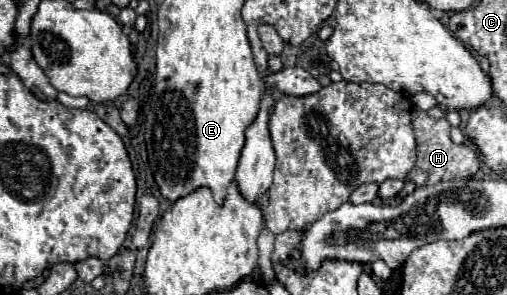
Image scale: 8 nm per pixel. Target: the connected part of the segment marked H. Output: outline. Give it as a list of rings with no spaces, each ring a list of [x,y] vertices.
[[[413,109],[411,115],[413,127],[415,127],[415,139],[417,139],[417,163],[409,171],[407,181],[413,181],[417,187],[423,185],[435,185],[445,179],[471,179],[479,171],[479,155],[469,145],[455,145],[449,137],[451,125],[447,119],[431,119],[427,111]]]

